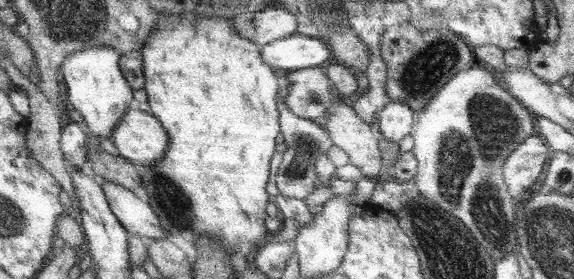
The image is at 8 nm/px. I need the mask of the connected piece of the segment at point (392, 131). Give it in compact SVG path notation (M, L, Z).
M392 100L376 116L383 135L398 143L411 135L417 124L417 112L403 101Z

